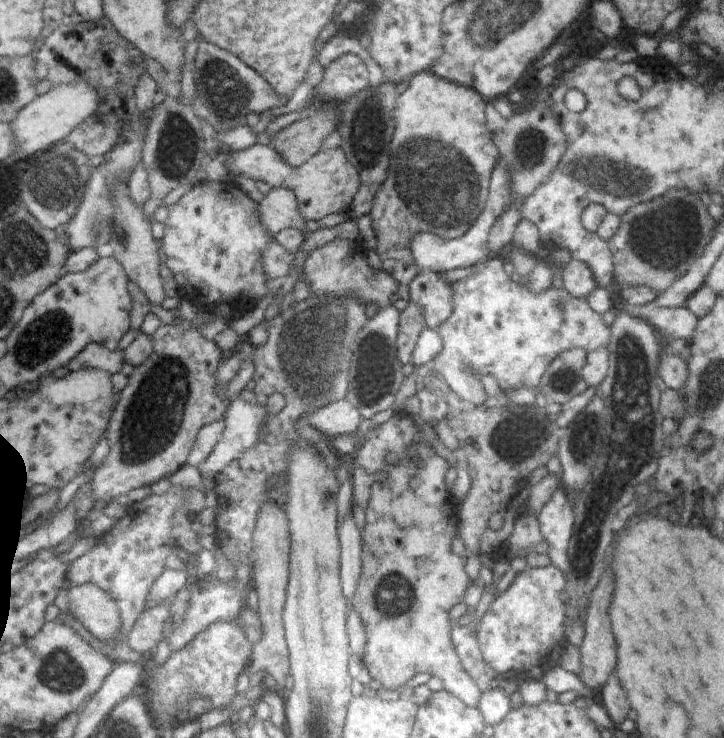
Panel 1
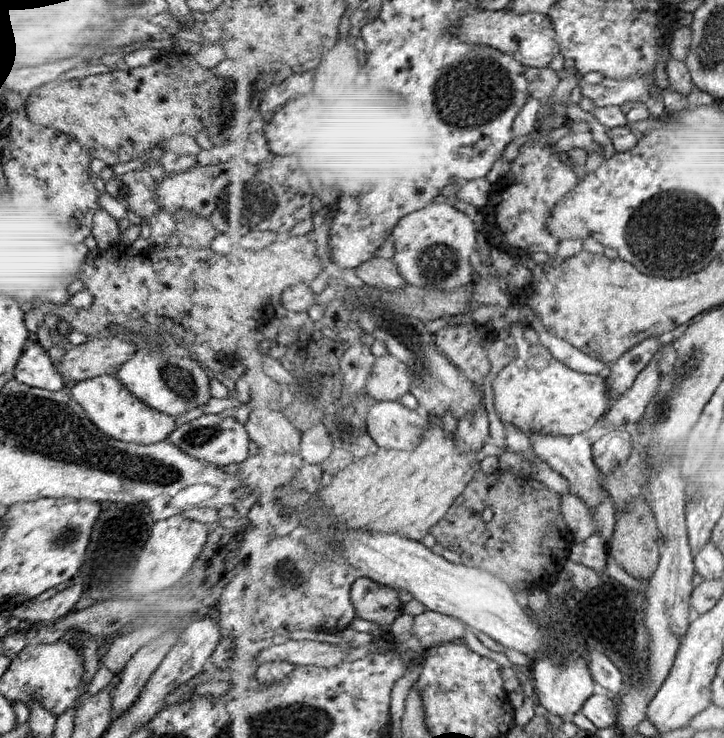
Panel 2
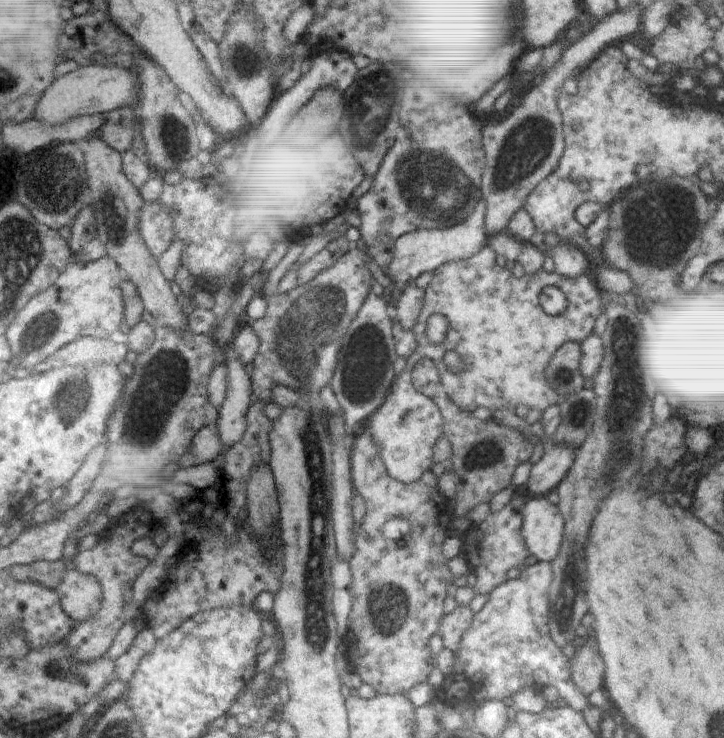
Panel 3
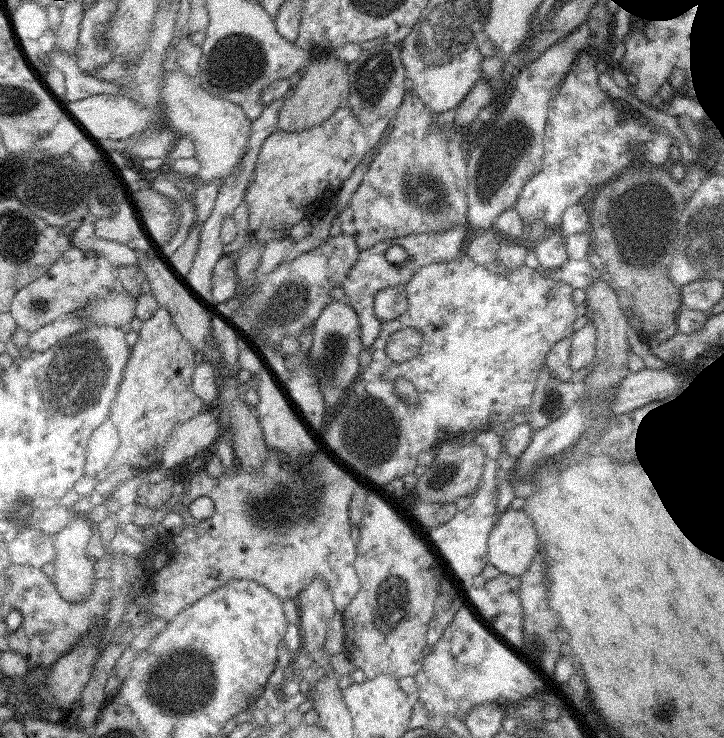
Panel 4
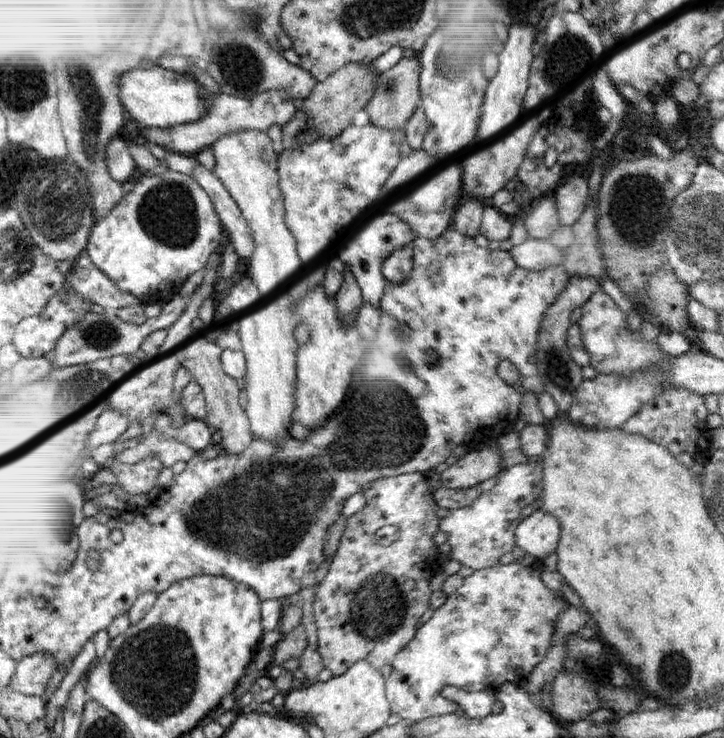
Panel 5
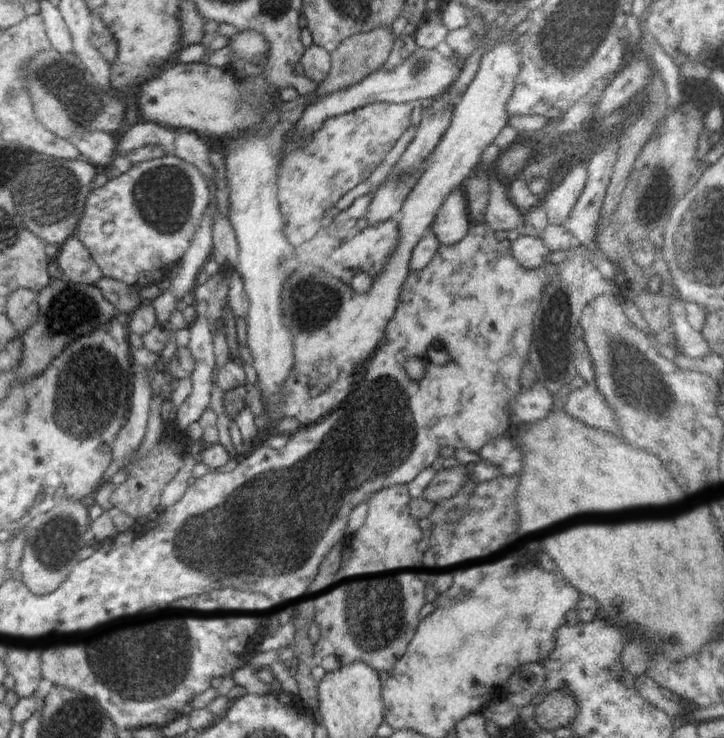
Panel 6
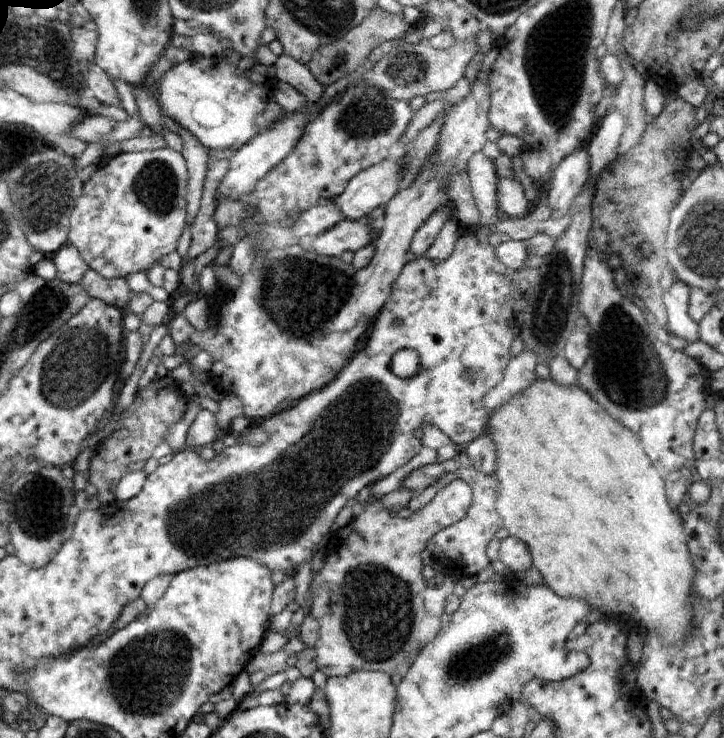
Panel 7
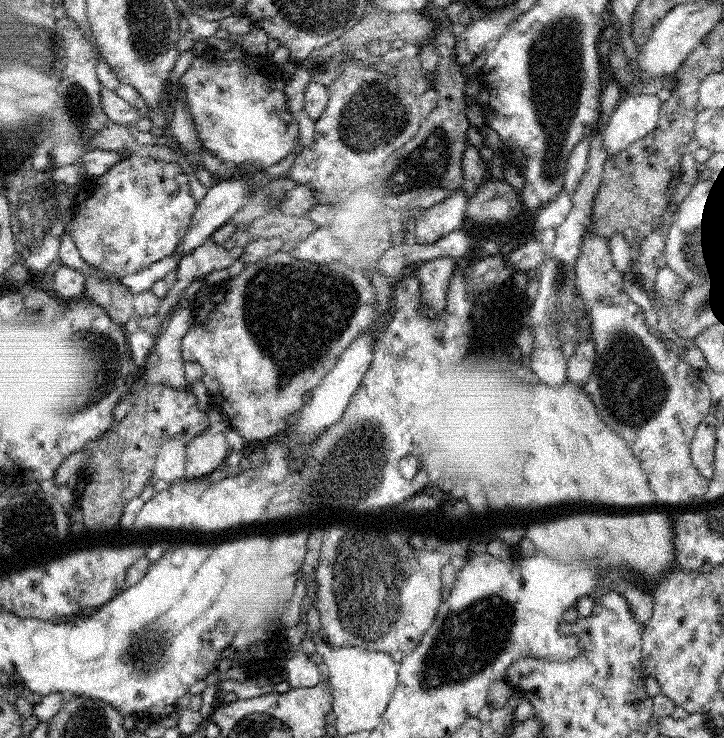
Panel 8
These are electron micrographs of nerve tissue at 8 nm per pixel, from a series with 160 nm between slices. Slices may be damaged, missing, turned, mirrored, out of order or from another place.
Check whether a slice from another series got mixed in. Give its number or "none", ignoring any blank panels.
2

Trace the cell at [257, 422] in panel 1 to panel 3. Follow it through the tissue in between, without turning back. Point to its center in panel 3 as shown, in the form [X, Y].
[233, 416]

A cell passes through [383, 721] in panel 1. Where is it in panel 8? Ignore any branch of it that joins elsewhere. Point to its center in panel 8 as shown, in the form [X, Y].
[362, 683]

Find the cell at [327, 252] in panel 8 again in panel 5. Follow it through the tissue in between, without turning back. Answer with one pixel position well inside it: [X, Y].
[362, 250]

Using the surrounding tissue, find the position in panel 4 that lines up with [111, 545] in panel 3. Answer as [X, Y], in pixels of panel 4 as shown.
[118, 543]

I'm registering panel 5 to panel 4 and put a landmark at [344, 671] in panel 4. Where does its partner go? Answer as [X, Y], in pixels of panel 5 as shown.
[321, 673]

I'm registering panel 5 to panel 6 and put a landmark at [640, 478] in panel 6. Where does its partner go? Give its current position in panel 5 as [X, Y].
[631, 447]

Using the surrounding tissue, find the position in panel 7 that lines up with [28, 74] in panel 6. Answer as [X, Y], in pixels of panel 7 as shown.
[23, 54]

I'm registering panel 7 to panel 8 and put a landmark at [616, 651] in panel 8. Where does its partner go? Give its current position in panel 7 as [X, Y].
[617, 661]

